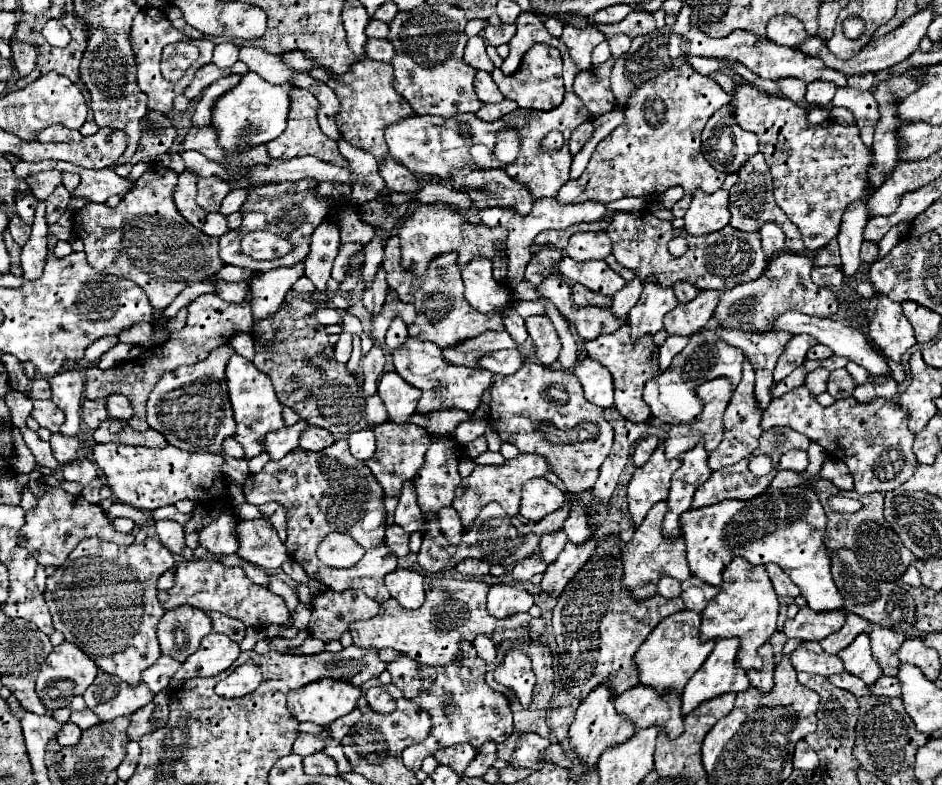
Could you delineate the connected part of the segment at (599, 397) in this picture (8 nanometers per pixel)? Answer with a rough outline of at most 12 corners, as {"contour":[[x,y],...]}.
{"contour":[[591,358],[573,372],[585,398],[599,408],[613,406],[613,378]]}

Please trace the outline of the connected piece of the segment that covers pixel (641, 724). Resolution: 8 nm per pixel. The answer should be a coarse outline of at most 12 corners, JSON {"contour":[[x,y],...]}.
{"contour":[[639,684],[615,698],[637,730],[683,734],[679,696]]}

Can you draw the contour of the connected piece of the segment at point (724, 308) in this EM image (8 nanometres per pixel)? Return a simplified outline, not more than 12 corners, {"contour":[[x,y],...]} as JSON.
{"contour":[[769,256],[759,280],[723,292],[719,328],[771,330],[797,310],[839,312],[837,294],[813,284],[811,256]]}

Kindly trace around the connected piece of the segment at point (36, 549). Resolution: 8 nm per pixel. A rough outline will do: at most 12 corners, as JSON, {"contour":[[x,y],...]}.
{"contour":[[45,486],[19,546],[61,566],[87,536],[131,544],[101,506]]}

